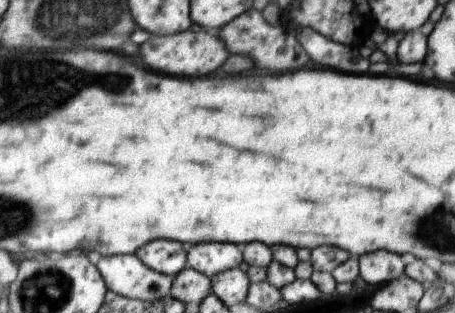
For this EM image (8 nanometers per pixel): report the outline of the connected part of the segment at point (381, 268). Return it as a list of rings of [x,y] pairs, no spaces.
[[[376,250],[368,256],[358,257],[358,276],[365,284],[382,285],[399,278],[405,270],[402,258],[386,250]]]

